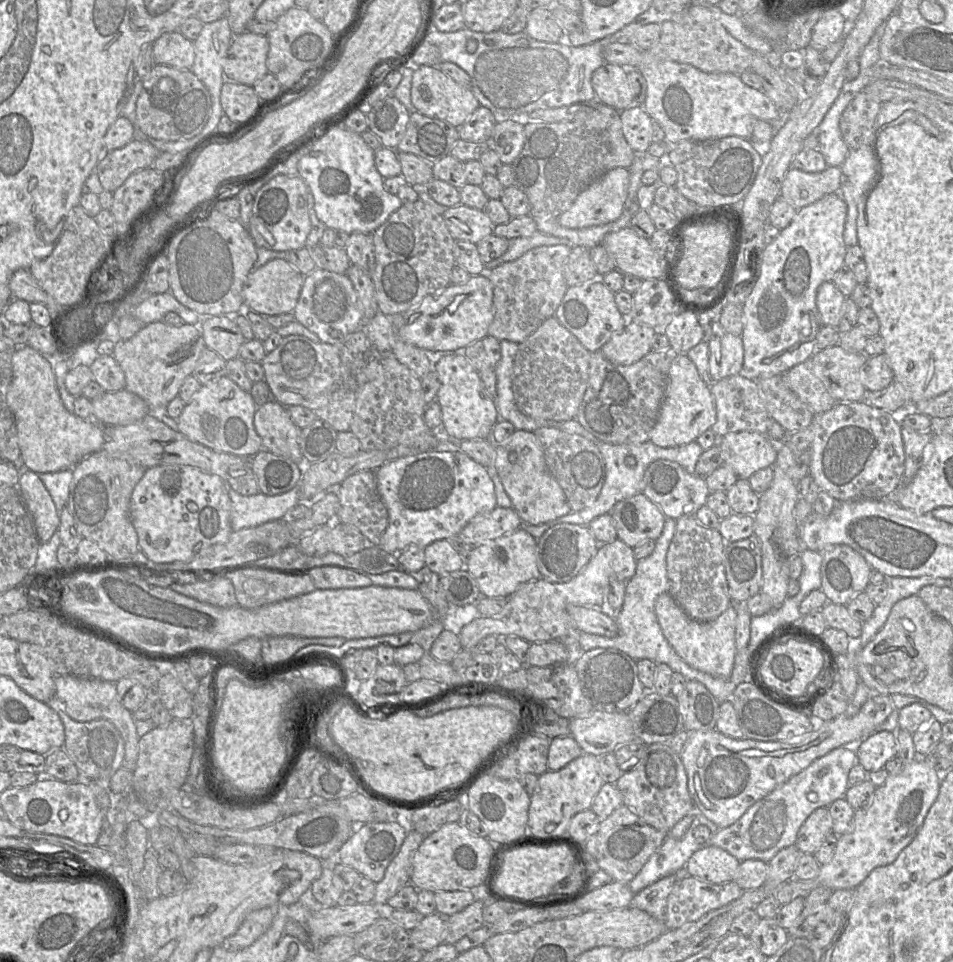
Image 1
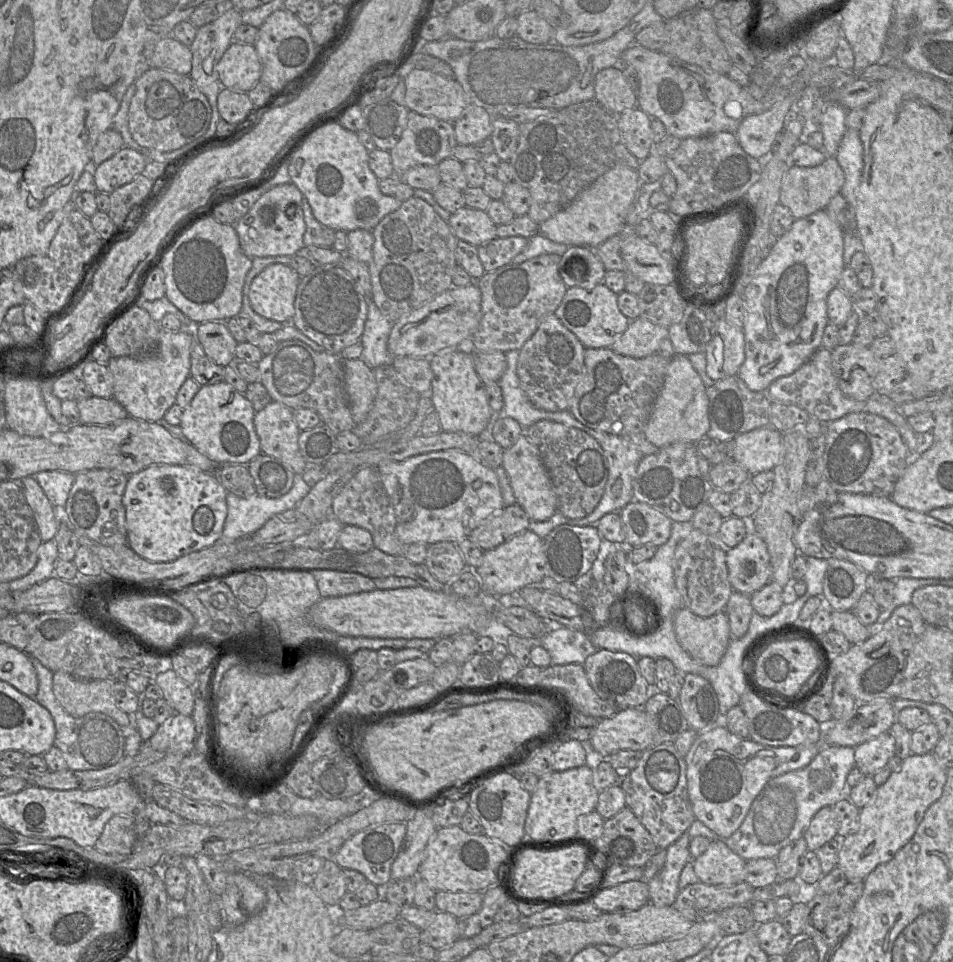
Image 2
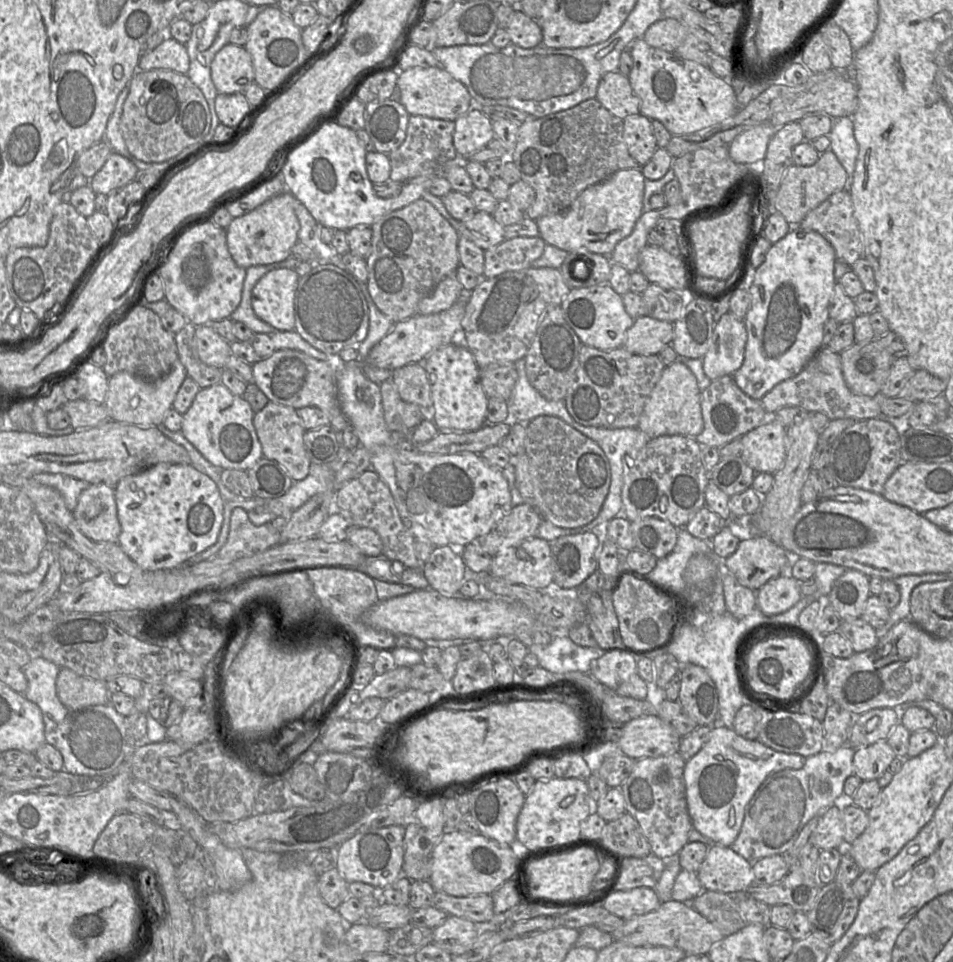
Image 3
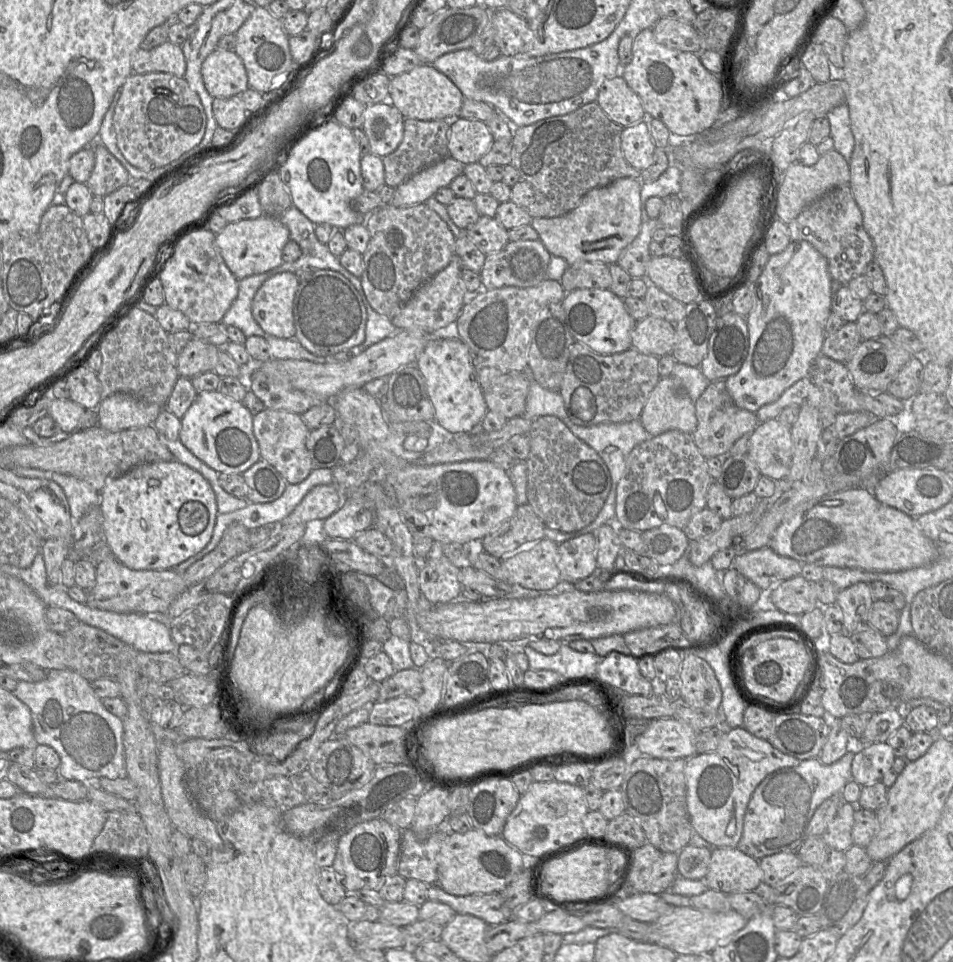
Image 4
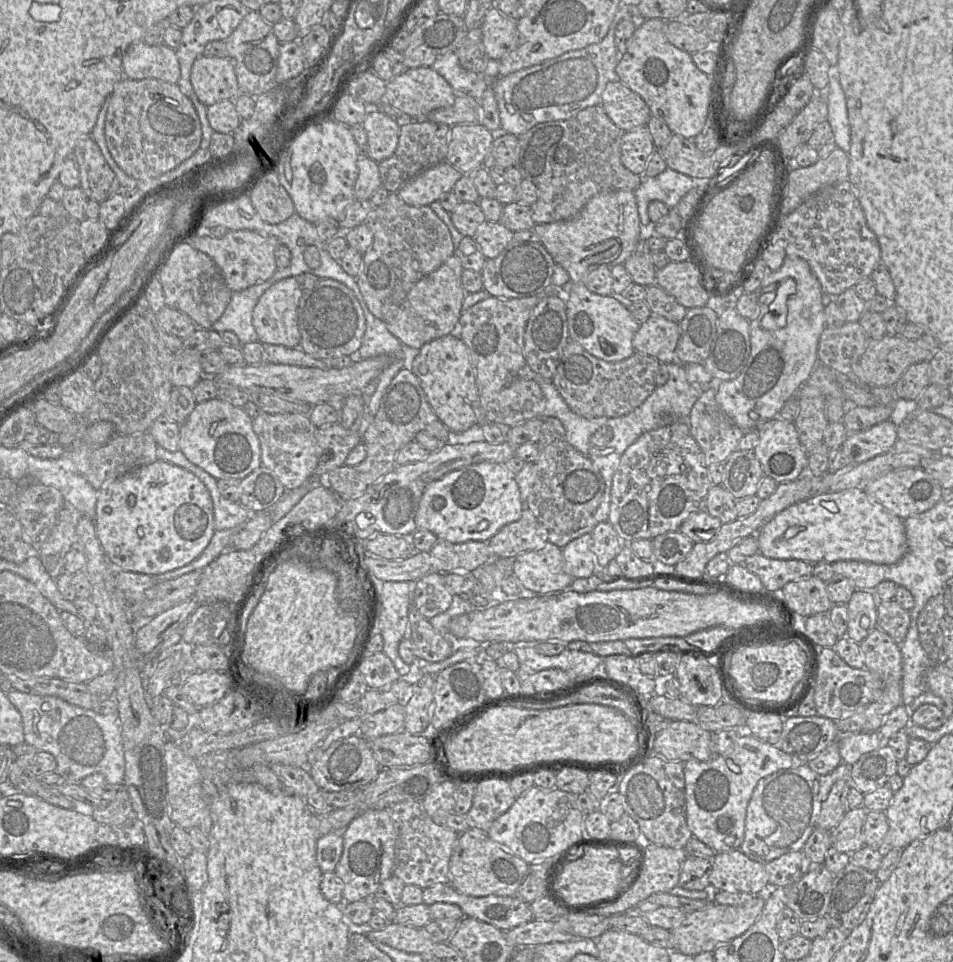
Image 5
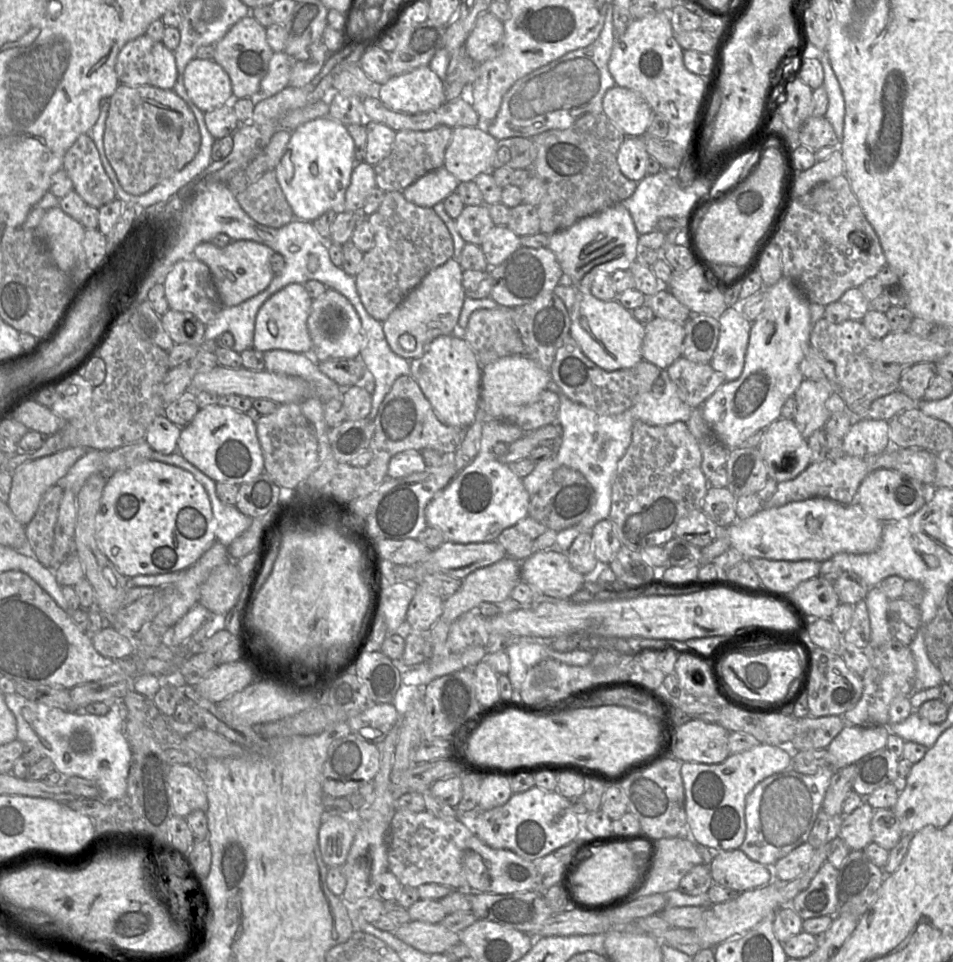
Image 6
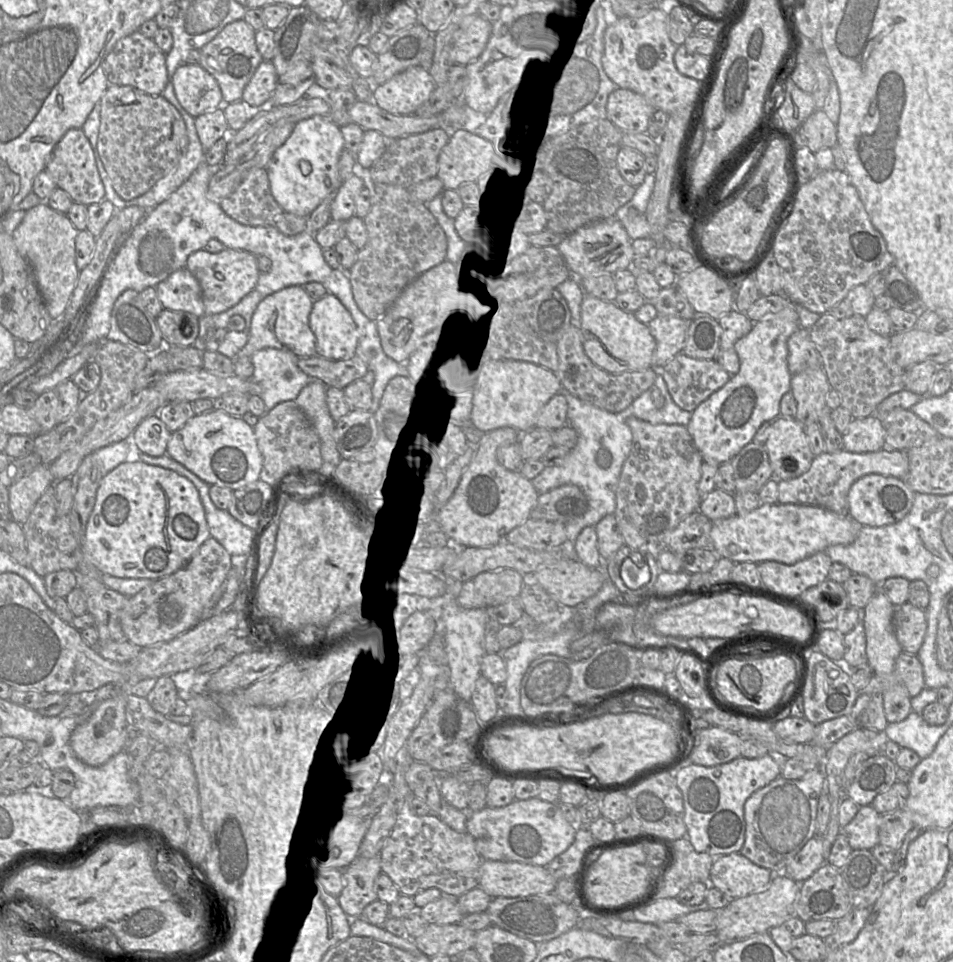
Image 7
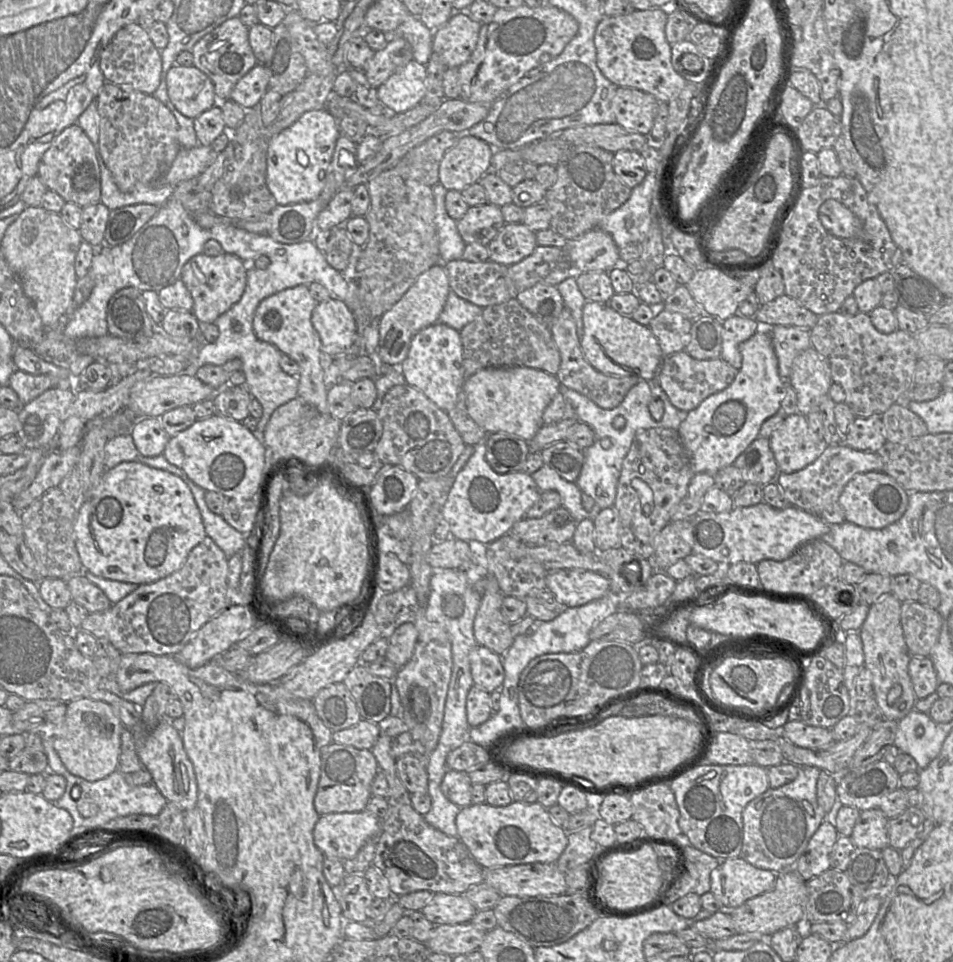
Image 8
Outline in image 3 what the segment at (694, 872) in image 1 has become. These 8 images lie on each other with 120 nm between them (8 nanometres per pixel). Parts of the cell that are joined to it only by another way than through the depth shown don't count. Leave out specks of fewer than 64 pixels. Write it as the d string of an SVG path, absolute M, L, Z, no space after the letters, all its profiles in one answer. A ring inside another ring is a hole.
M713 844L702 862L697 876L703 890L738 894L754 884L752 862L731 847Z

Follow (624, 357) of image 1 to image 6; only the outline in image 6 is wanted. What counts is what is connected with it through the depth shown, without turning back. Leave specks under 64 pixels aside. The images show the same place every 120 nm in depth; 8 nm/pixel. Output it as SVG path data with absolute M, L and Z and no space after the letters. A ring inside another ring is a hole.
M654 317L645 324L642 357L661 370L682 357L684 323Z

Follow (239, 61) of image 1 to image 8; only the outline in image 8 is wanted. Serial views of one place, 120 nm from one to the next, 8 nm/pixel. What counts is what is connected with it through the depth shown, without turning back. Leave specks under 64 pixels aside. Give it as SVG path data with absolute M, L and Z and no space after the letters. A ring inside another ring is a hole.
M174 65L166 74L166 83L172 104L189 119L195 120L218 104L212 81L193 65Z

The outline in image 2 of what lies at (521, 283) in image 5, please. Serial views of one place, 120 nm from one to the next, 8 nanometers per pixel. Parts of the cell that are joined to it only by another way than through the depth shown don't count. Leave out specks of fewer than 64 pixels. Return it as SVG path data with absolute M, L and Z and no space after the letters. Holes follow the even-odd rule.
M522 236L494 238L478 247L478 256L486 272L509 264L528 244Z

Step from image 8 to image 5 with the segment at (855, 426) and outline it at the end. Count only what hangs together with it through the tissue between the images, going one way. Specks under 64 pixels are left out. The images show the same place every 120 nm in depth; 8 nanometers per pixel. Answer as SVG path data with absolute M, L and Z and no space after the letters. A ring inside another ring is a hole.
M891 420L880 422L864 431L848 433L841 446L844 466L865 462L887 452L897 438L897 426Z

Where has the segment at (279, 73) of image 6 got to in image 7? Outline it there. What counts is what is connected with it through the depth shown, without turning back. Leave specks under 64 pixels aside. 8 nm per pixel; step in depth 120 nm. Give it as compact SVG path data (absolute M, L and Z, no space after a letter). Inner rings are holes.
M262 60L244 88L241 100L251 109L263 108L270 103L277 83L278 75L272 61Z

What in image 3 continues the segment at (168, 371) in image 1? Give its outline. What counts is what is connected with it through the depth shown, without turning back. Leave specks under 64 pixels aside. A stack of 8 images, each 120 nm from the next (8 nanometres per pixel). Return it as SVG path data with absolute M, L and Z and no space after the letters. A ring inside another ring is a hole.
M179 358L174 362L170 372L156 381L143 380L127 372L114 374L109 377L104 402L109 420L133 425L162 424L165 415L172 408L177 391L186 377L186 369Z

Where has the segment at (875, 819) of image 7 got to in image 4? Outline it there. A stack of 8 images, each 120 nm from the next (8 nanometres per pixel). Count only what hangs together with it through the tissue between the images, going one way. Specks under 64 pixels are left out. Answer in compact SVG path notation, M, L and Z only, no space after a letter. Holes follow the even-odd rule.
M847 802L842 803L834 819L829 823L821 838L828 847L845 852L853 845L852 826L854 823L854 807Z

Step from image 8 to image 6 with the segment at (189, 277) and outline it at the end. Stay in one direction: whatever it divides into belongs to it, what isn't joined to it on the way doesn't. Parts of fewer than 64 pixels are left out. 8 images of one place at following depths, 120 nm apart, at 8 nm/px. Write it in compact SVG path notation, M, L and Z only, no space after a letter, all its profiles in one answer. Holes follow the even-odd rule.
M239 240L231 241L223 248L216 247L211 241L202 242L194 248L192 255L209 267L223 307L233 307L260 293L271 283L274 273L270 257L273 253L263 244Z

